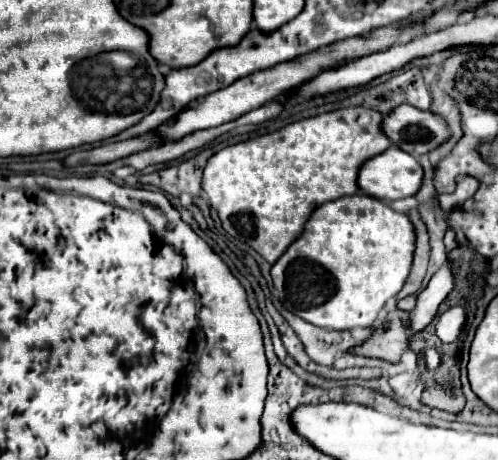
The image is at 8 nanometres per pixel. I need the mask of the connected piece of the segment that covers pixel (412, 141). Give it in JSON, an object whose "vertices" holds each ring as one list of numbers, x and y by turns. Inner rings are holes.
{"vertices":[[399,105,381,121,381,131,395,147,419,157,441,145,449,131,445,121,431,111,419,111,411,105]]}

